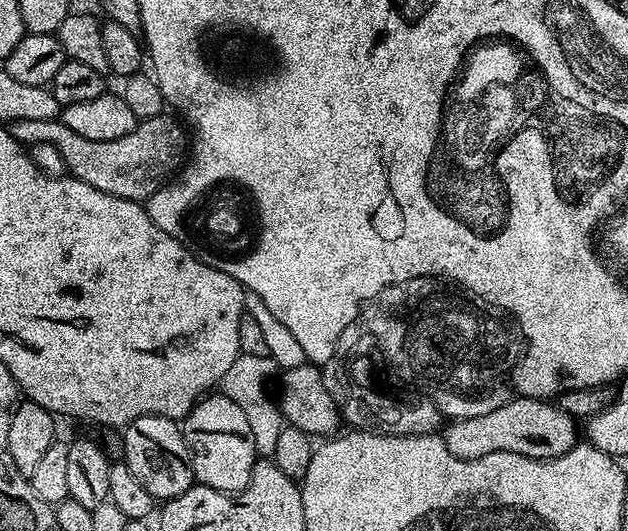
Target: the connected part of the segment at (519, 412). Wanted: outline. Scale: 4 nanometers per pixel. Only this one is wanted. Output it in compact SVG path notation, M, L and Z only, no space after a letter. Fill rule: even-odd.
M515 397L500 405L500 409L484 413L484 417L455 419L445 427L442 440L452 454L461 459L484 457L493 451L511 451L533 459L555 459L572 450L580 439L580 427L574 418L545 399Z

